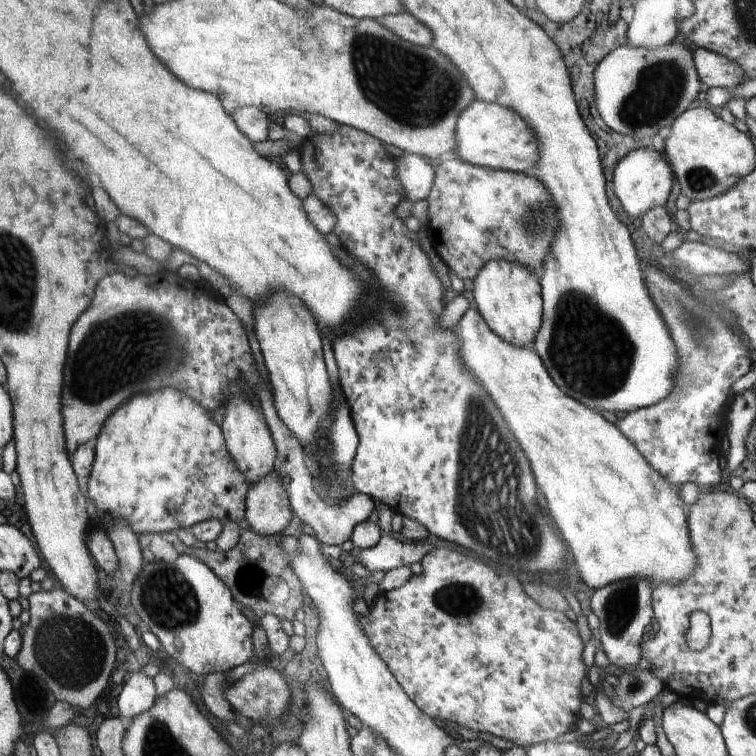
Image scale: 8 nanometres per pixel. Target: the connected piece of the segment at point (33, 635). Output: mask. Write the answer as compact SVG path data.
M57 581L50 591L29 598L31 621L24 634L24 647L17 659L56 692L56 701L87 709L98 700L116 666L116 640L102 616L90 610Z

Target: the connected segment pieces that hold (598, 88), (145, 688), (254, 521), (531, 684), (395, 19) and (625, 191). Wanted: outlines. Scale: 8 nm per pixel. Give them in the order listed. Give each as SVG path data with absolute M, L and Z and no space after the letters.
M680 38L657 50L627 44L610 52L594 72L597 110L606 126L620 136L638 140L652 138L659 134L660 128L668 129L668 124L682 115L700 92L701 80L694 70L690 52Z
M142 672L128 674L118 698L118 710L126 725L132 724L143 713L150 711L157 702L157 690L153 680Z
M276 472L252 484L246 506L250 530L260 535L277 537L286 532L294 520L288 490Z
M442 546L436 547L430 553L427 553L421 561L422 574L412 575L410 580L401 588L390 592L379 593L377 602L369 608L366 619L361 619L361 627L371 640L377 653L389 664L389 668L401 684L401 688L419 708L432 717L434 721L441 724L444 728L451 731L455 725L465 726L474 732L488 732L496 738L506 739L508 742L514 742L518 747L524 745L536 745L543 741L554 741L559 736L566 734L566 730L572 726L574 718L578 720L580 706L584 702L582 698L582 684L588 676L588 668L582 662L582 640L576 630L576 624L566 618L562 612L554 609L545 609L540 606L532 597L528 596L522 588L518 578L512 574L510 568L502 568L495 564L486 564L460 550Z
M404 11L396 15L385 15L377 22L395 36L417 46L430 46L433 42L432 32L416 18Z
M642 148L630 152L614 168L614 192L620 202L623 213L636 219L658 206L664 206L668 200L668 194L672 190L672 172L662 158L664 154L658 154L652 149Z

